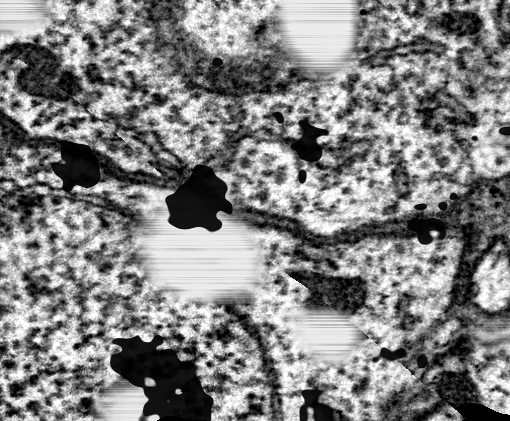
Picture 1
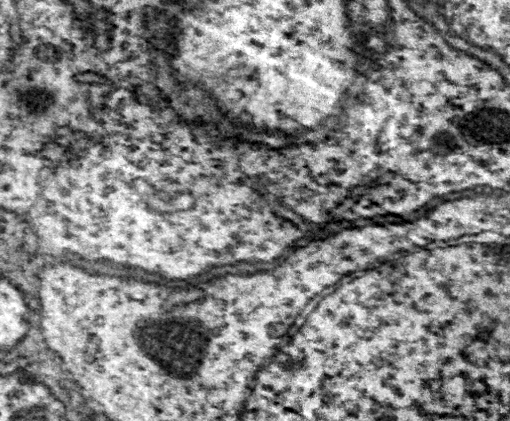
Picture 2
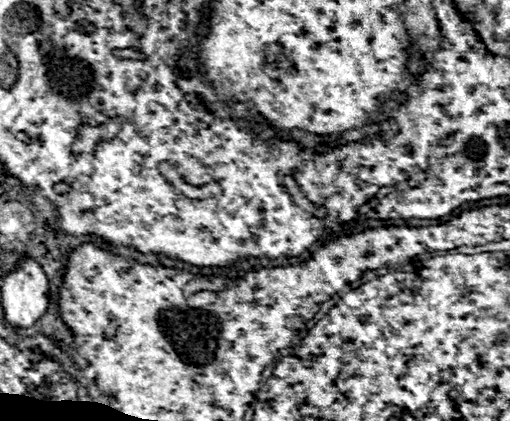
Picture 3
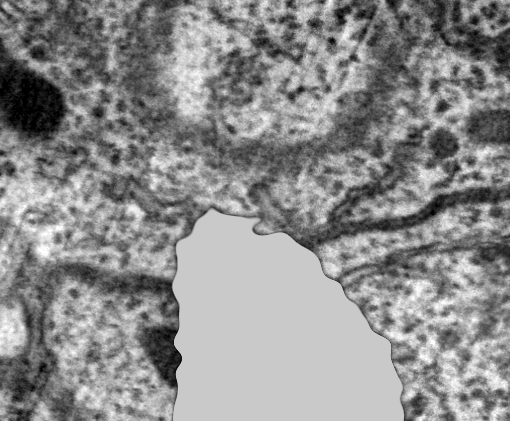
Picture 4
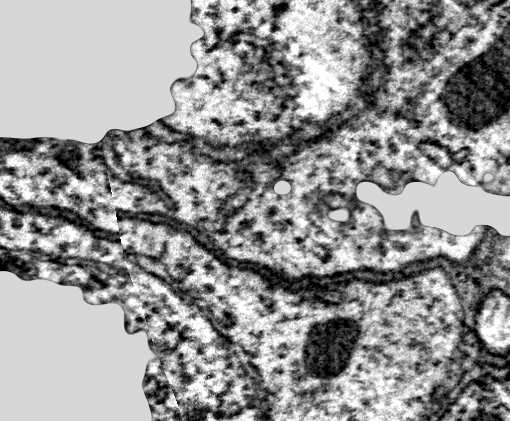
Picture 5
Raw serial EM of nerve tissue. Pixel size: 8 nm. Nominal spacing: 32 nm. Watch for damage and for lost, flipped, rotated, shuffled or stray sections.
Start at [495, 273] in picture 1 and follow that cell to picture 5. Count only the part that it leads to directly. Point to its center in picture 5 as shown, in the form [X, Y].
[500, 322]

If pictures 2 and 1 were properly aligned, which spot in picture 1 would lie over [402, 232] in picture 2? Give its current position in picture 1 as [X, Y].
[126, 191]

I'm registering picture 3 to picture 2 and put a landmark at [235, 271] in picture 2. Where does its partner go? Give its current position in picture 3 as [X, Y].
[258, 260]

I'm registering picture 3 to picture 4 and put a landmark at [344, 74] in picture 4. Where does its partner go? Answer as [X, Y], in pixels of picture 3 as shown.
[382, 72]

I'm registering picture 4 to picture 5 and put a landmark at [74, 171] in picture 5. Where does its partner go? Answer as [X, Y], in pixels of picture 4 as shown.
[438, 159]

